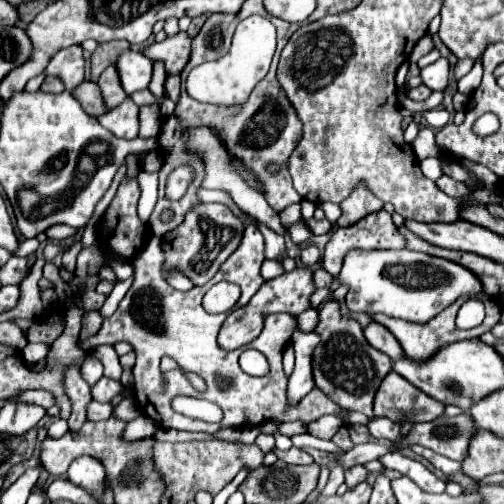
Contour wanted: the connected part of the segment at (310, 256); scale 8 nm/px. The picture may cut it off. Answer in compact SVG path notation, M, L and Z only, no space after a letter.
M308 245L308 247L304 247L304 249L302 249L300 261L302 261L302 265L314 265L314 263L318 261L318 257L320 257L318 249L316 249L314 245Z

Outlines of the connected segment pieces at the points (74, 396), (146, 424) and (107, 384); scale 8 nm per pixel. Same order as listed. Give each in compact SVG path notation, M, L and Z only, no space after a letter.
M70 367L66 371L66 393L72 399L72 415L68 419L68 427L76 431L87 420L87 405L92 400L90 386L82 381L78 367Z
M140 415L140 417L136 417L134 421L128 423L128 427L124 431L124 437L126 439L142 439L142 437L154 435L154 431L156 431L156 423L150 417Z
M102 377L94 387L92 387L92 397L100 403L110 403L112 397L124 393L126 397L132 395L132 389L126 389L120 381L114 381L114 379L106 379Z

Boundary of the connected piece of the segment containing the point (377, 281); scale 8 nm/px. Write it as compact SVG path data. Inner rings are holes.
M352 249L344 257L338 281L350 289L346 295L346 307L352 313L384 313L412 323L428 323L440 311L450 307L460 295L476 295L484 291L482 281L470 269L448 259L408 249Z

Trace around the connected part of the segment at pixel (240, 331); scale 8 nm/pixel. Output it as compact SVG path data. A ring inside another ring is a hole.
M296 267L290 273L284 273L276 279L266 281L244 307L238 307L228 315L228 319L224 321L224 325L220 329L220 337L218 337L220 347L222 349L238 349L242 345L248 345L250 341L254 341L262 333L264 319L272 313L290 313L290 315L298 317L302 311L312 309L310 295L314 291L316 291L316 285L312 281L312 271L308 267Z

